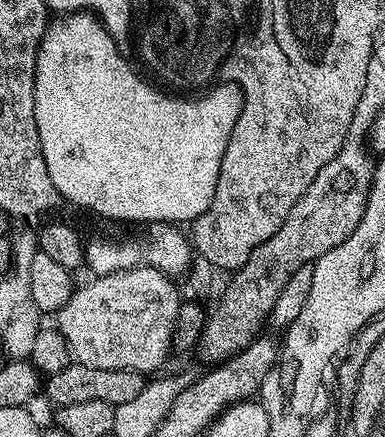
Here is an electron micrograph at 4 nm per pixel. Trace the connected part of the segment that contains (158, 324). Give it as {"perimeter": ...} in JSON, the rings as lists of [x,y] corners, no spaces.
{"perimeter":[[[148,265],[90,279],[88,285],[76,288],[57,314],[57,328],[72,358],[85,367],[105,367],[105,371],[154,374],[172,352],[173,319],[181,304],[176,282]]]}

